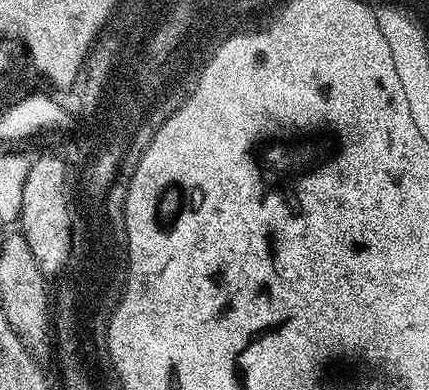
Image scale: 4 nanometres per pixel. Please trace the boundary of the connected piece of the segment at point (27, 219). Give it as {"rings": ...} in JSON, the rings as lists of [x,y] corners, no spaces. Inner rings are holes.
{"rings":[[[40,157],[30,163],[27,182],[23,186],[23,206],[19,221],[19,231],[27,238],[27,246],[31,246],[31,254],[35,254],[35,262],[39,262],[39,270],[43,270],[46,278],[53,278],[54,268],[60,267],[68,249],[70,230],[70,224],[65,220],[65,200],[61,200],[62,169],[54,164],[54,160],[46,162]]]}

